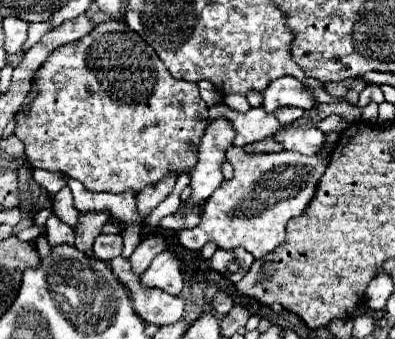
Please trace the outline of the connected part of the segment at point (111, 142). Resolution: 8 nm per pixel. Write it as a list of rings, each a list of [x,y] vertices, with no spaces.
[[[122,20],[102,22],[88,36],[84,36],[82,40],[70,42],[70,44],[64,44],[64,46],[56,48],[48,56],[48,60],[40,66],[36,84],[38,84],[38,98],[34,100],[30,112],[28,114],[18,112],[18,116],[16,116],[16,120],[18,120],[16,136],[22,140],[24,148],[26,148],[28,162],[34,168],[42,168],[42,170],[48,170],[48,172],[62,172],[68,178],[80,180],[90,192],[114,192],[114,194],[120,194],[120,192],[126,192],[126,190],[140,192],[144,186],[156,184],[158,180],[162,180],[168,172],[176,170],[178,174],[182,174],[182,172],[192,170],[192,164],[196,164],[198,144],[200,144],[202,134],[204,134],[204,130],[208,126],[208,106],[200,98],[198,86],[194,82],[186,82],[186,80],[172,78],[170,72],[164,68],[162,60],[156,56],[156,52],[136,32],[132,32],[126,26],[126,22],[122,22]]]

